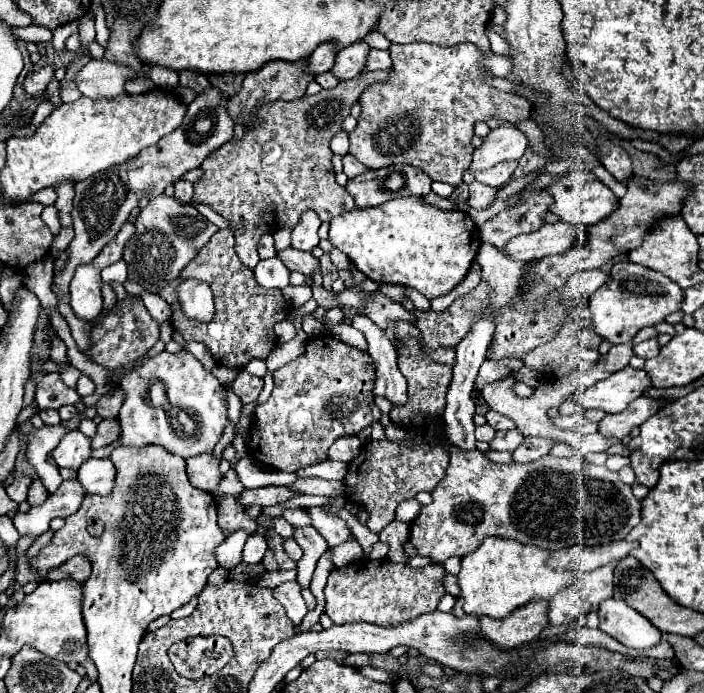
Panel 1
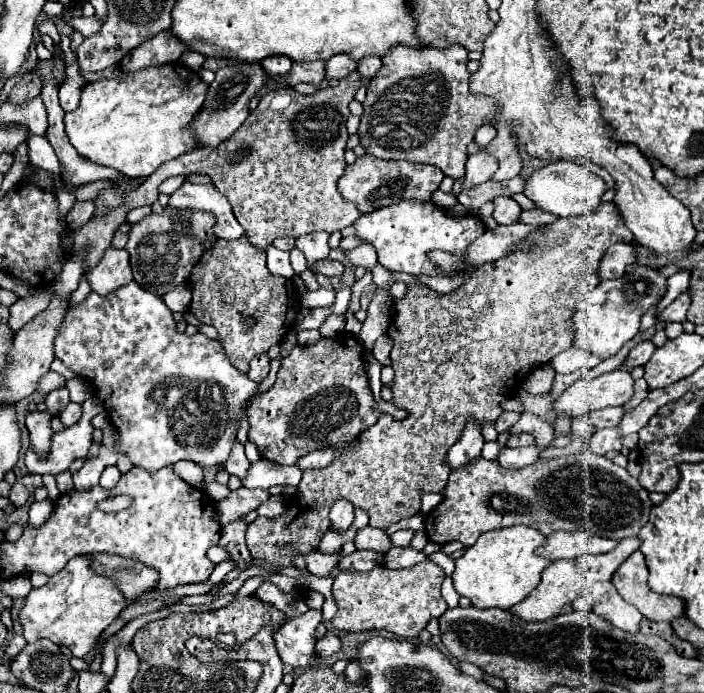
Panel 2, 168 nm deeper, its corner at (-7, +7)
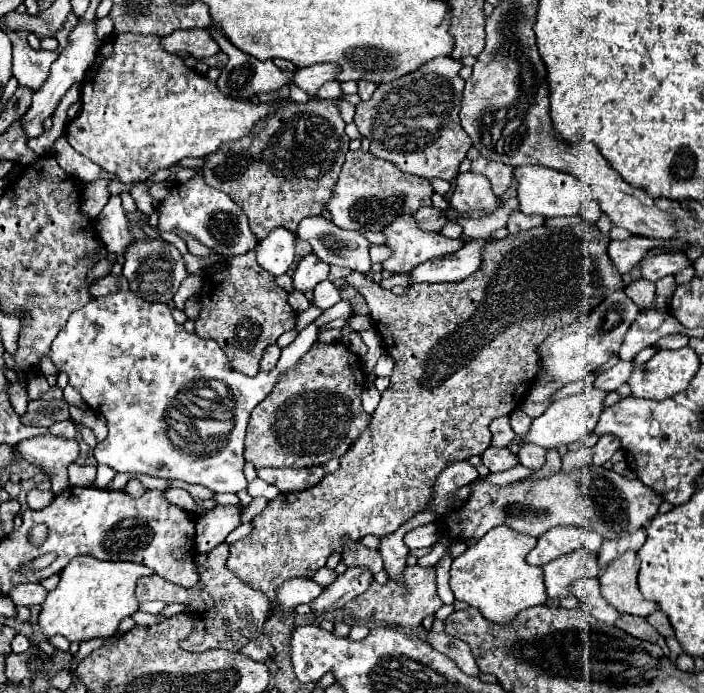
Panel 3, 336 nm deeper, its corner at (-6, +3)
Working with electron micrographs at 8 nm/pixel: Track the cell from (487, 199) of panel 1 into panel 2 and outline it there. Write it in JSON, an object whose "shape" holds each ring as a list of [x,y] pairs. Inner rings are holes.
{"shape":[[[498,196],[492,200],[494,202],[494,220],[498,224],[512,224],[512,222],[518,222],[520,220],[520,212],[522,208],[508,196]]]}

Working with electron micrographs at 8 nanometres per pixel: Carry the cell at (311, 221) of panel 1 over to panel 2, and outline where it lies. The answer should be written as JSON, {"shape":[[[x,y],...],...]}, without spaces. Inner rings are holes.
{"shape":[[[314,232],[314,234],[306,234],[306,236],[300,236],[296,238],[296,246],[304,252],[306,260],[308,260],[308,268],[312,268],[314,262],[322,260],[322,258],[328,258],[328,236],[326,232]]]}

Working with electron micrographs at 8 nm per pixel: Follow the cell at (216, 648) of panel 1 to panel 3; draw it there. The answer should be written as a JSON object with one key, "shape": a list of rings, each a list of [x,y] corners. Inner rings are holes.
{"shape":[[[219,544],[207,554],[205,564],[197,566],[199,582],[193,588],[183,588],[177,584],[171,584],[163,580],[161,576],[145,576],[137,582],[137,600],[163,600],[165,604],[177,602],[185,608],[191,608],[191,618],[195,620],[193,632],[181,640],[181,648],[187,652],[205,652],[211,648],[235,648],[235,642],[229,638],[229,634],[223,632],[223,626],[229,622],[233,628],[239,628],[241,636],[247,638],[247,644],[237,648],[239,652],[247,654],[255,662],[265,662],[273,656],[273,646],[269,644],[263,624],[271,616],[271,604],[269,598],[265,598],[261,592],[249,588],[245,582],[241,582],[233,572],[227,570],[225,562],[229,558],[229,544]]]}

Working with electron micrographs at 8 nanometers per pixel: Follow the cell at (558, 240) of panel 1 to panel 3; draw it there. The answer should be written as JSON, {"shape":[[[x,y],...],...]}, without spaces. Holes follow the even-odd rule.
{"shape":[[[473,240],[467,246],[463,246],[461,250],[449,254],[449,256],[433,258],[433,260],[419,264],[407,276],[409,276],[411,284],[419,284],[419,282],[429,282],[429,284],[431,282],[459,282],[459,280],[471,276],[479,268],[481,248],[485,244],[487,244],[485,240]]]}

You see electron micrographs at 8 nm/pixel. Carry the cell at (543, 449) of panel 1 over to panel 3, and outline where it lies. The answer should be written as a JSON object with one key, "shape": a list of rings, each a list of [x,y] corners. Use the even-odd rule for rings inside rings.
{"shape":[[[489,446],[481,454],[481,460],[491,472],[505,472],[517,464],[517,456],[513,456],[509,448],[493,448],[493,446]]]}

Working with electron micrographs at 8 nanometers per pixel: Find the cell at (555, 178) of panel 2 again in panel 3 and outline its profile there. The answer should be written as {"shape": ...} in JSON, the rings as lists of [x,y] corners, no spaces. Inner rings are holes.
{"shape":[[[515,166],[513,176],[517,180],[517,200],[519,200],[519,210],[523,214],[541,214],[545,218],[573,216],[579,212],[579,206],[587,200],[589,194],[589,188],[581,180],[551,168]]]}

